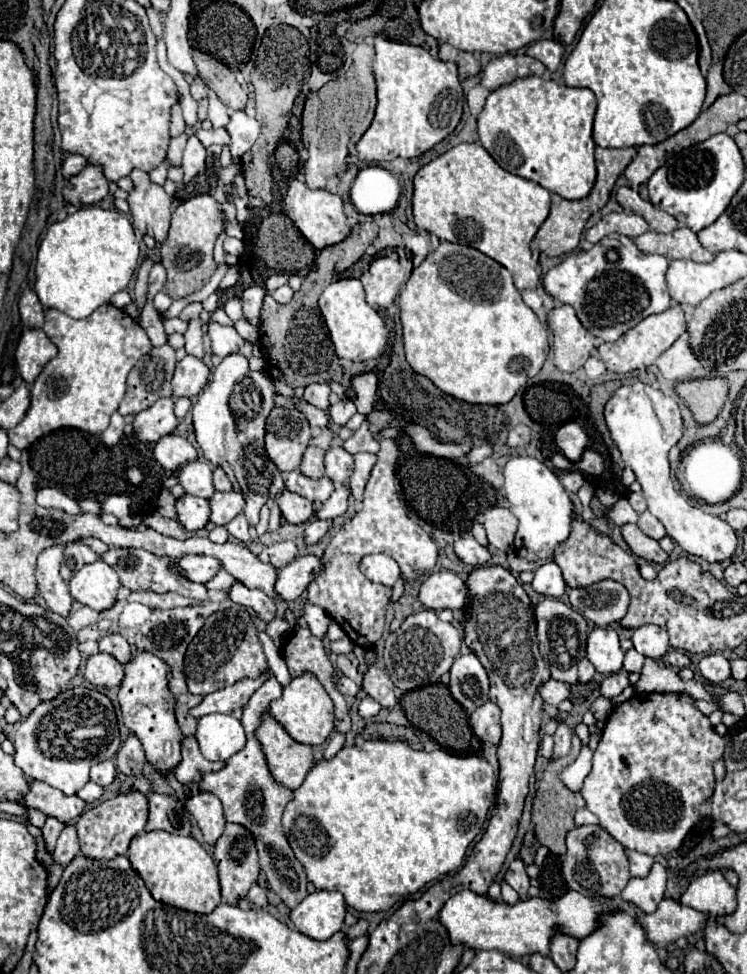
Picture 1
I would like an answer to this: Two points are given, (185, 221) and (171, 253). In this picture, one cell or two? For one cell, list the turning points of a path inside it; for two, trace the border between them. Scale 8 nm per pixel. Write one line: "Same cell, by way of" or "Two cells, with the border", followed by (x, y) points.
Same cell, by way of (184, 238)

